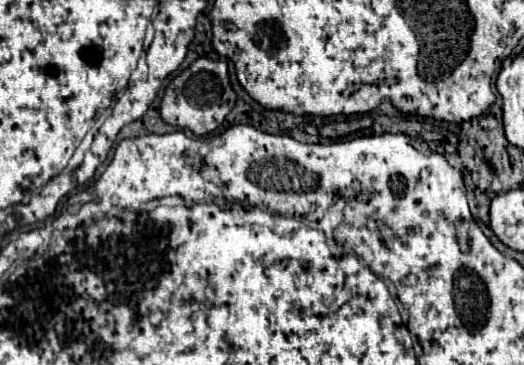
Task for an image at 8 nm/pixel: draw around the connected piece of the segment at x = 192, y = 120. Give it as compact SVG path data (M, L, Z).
M197 58L187 70L177 74L167 84L159 112L167 124L181 126L191 130L195 136L203 136L219 128L233 106L235 106L235 90L227 74L227 62Z

